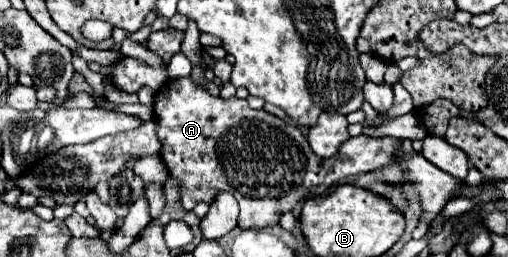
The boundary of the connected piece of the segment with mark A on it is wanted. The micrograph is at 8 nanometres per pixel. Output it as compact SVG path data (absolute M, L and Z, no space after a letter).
M192 77L168 79L168 81L156 91L156 95L154 95L154 121L156 121L156 125L158 125L158 129L156 129L156 137L158 137L160 143L162 143L160 157L162 157L164 165L166 165L166 169L168 169L170 177L176 179L178 185L180 185L180 203L182 203L182 207L184 207L186 211L192 211L198 203L208 203L208 205L210 205L212 199L214 199L220 191L228 191L228 193L232 193L232 195L236 197L236 201L240 203L240 217L238 217L238 227L240 227L240 229L264 229L264 227L272 227L272 225L276 225L276 223L280 221L280 217L282 217L284 213L292 211L302 199L312 197L312 195L322 195L326 189L330 189L332 185L338 185L338 183L346 181L348 177L354 177L354 175L360 175L360 173L366 173L366 171L380 169L380 167L392 163L392 157L394 157L396 153L400 153L400 149L398 149L398 141L392 139L392 137L370 139L370 137L358 135L358 137L350 137L348 141L344 141L334 157L322 159L322 157L318 157L316 153L312 153L312 149L310 149L306 137L300 133L300 129L298 129L294 123L284 123L282 119L278 119L278 117L274 117L274 115L270 115L270 113L266 113L264 109L254 111L254 109L248 107L248 101L238 99L238 97L230 97L230 99L212 97L202 85L196 85L196 83L192 81Z

